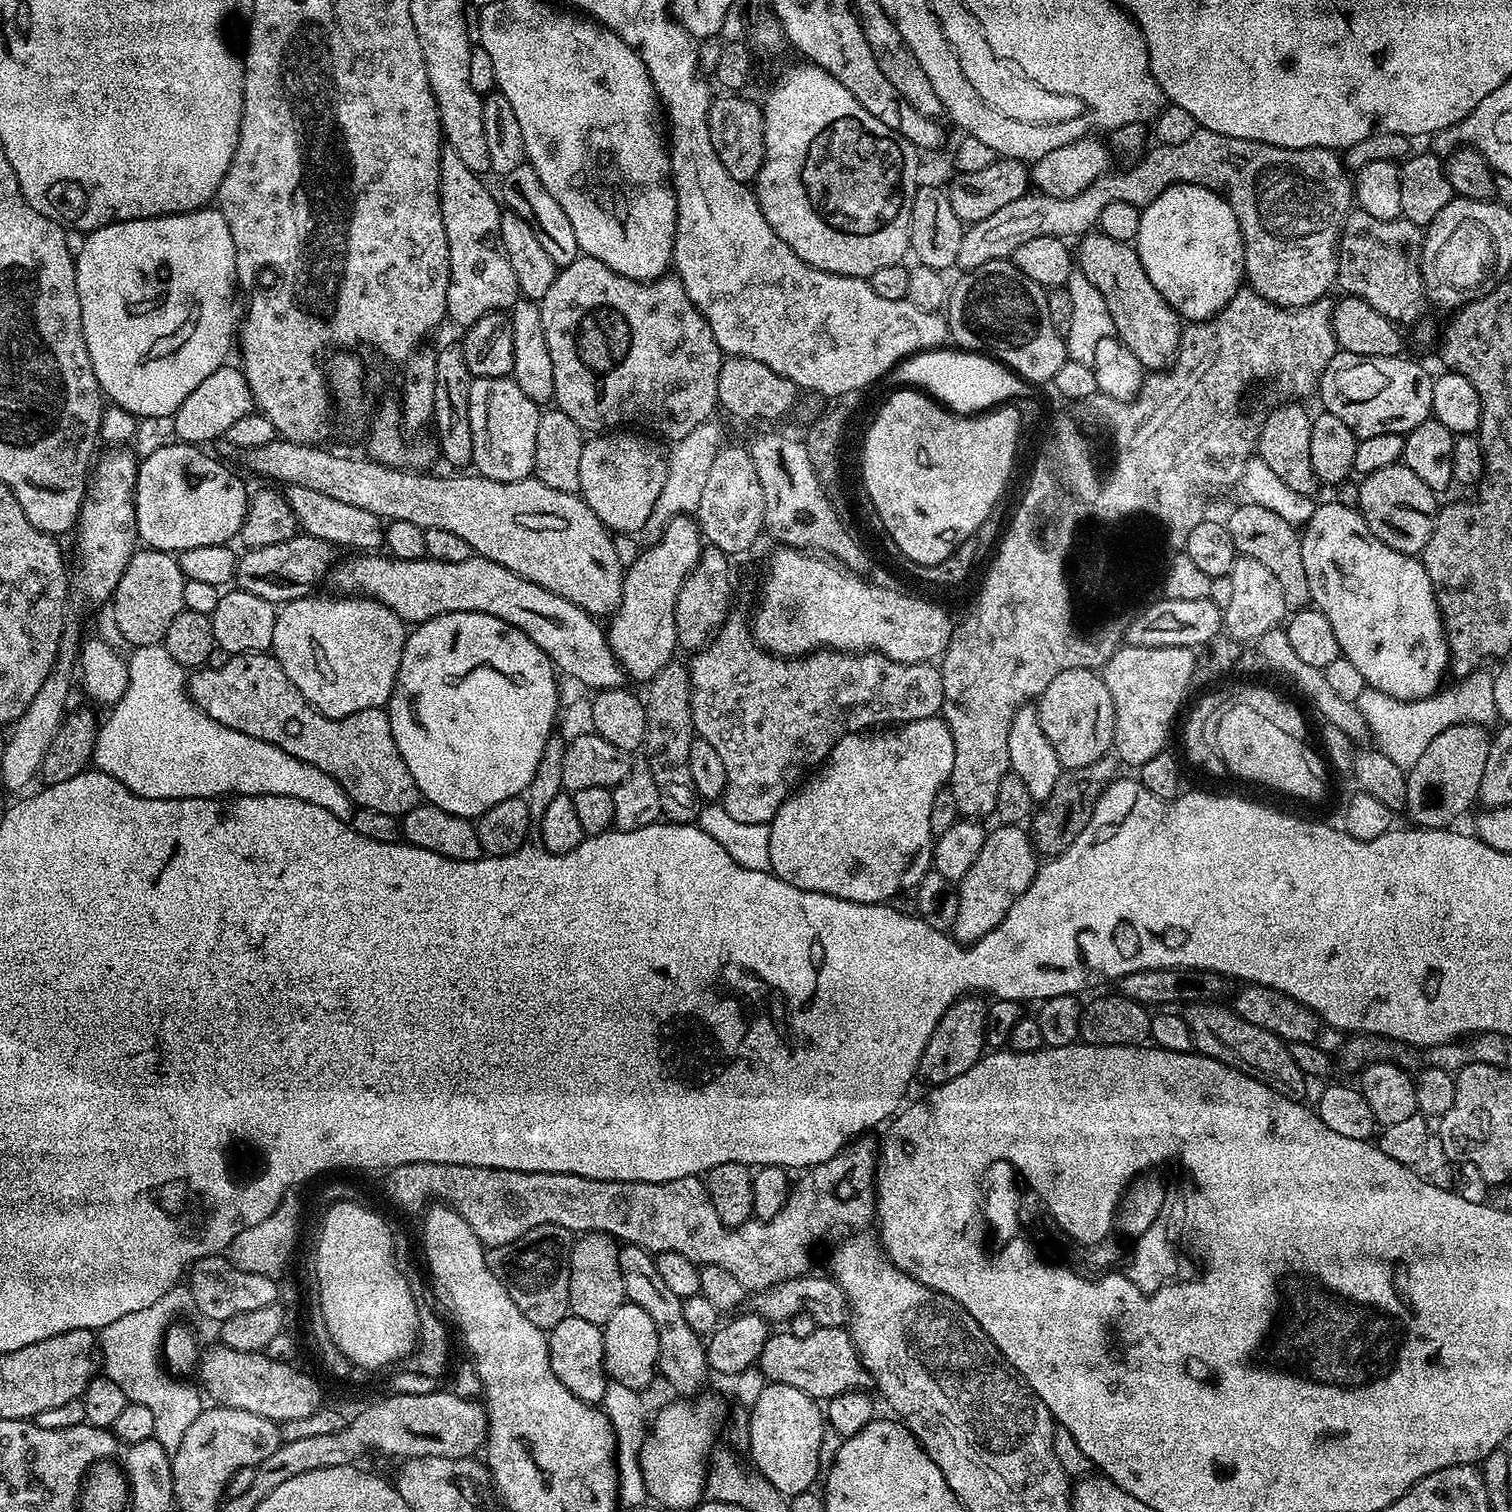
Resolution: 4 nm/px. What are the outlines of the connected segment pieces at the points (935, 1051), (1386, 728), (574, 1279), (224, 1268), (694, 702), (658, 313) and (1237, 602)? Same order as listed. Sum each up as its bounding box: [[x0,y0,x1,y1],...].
[[917,996,987,1087],[1356,670,1498,769],[568,1232,626,1326],[186,1254,279,1322],[688,611,944,825],[539,254,722,442],[1222,555,1288,642]]

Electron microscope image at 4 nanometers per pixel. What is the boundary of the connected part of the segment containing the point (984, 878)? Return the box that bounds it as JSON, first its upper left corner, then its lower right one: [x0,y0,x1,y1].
[950,824,1038,946]

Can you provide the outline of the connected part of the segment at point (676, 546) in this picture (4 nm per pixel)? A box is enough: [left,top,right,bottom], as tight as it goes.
[606,514,702,682]

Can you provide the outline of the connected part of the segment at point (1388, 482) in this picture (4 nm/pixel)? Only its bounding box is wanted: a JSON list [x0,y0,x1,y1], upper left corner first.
[1358,462,1437,556]

